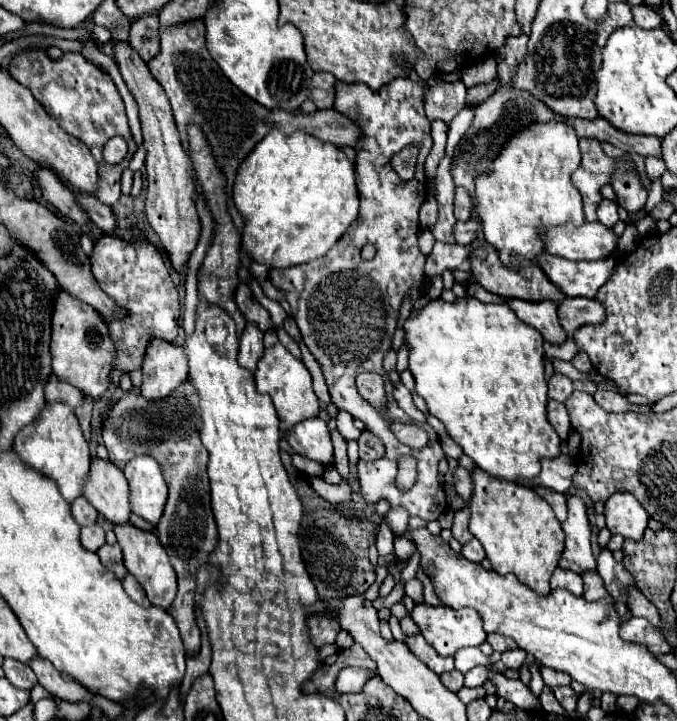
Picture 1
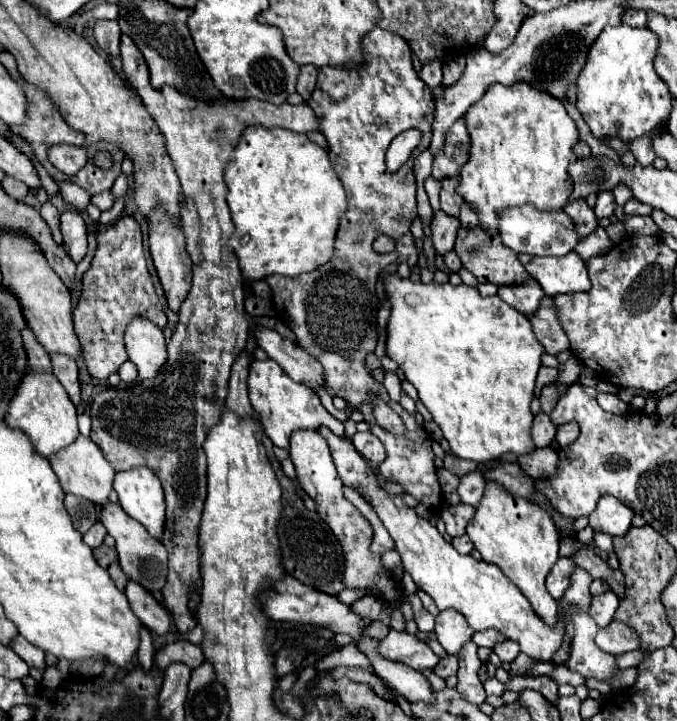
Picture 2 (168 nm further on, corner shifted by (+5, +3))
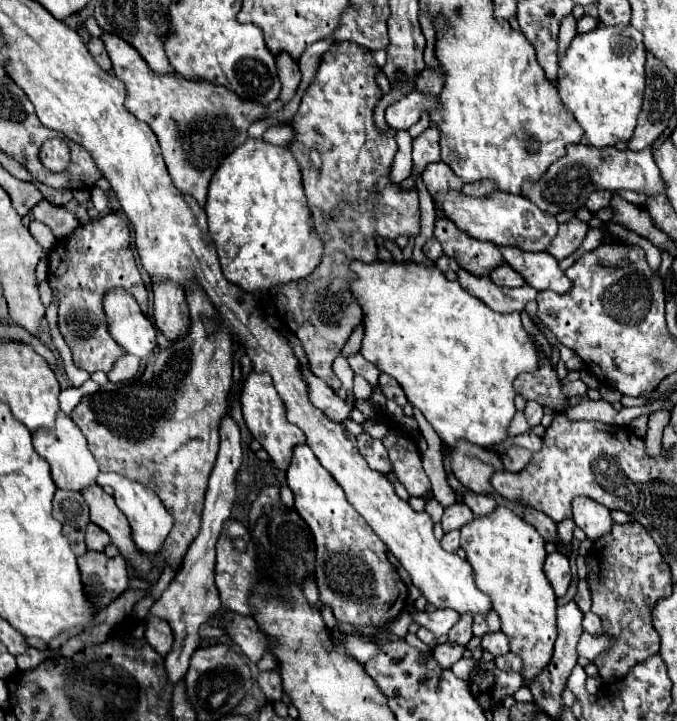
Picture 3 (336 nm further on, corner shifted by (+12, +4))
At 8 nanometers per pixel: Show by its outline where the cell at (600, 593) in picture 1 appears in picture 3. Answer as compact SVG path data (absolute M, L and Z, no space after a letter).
M586 612L584 614L584 630L590 632L590 634L602 634L602 624L600 624L600 618L594 614L594 612Z

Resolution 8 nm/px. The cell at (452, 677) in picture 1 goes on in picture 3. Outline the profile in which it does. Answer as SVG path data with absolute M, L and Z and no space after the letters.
M446 642L446 644L436 644L432 654L434 654L434 658L438 660L440 668L450 668L456 660L462 658L462 652L464 652L462 646L456 646L456 644Z

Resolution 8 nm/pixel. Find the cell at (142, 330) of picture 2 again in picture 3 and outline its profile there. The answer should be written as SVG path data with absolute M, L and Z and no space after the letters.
M112 290L104 298L110 336L128 352L146 358L156 348L156 330L126 290Z

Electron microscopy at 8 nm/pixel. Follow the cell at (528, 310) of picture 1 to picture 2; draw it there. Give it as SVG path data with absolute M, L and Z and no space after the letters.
M529 277L527 283L517 283L517 285L513 285L513 287L501 287L501 289L499 289L499 297L501 297L507 305L515 307L515 309L521 311L521 313L531 313L531 311L535 311L535 309L539 307L539 299L541 299L543 295L545 295L543 289L539 287L539 283L537 283L533 277Z

